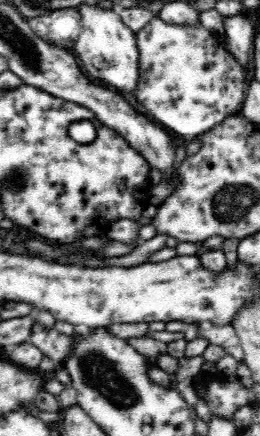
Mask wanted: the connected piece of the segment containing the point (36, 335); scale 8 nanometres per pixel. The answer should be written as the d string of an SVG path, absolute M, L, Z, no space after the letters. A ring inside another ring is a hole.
M36 321L33 323L29 342L42 350L46 357L56 363L57 369L63 367L68 354L71 352L74 338L60 334L56 328L46 328Z

